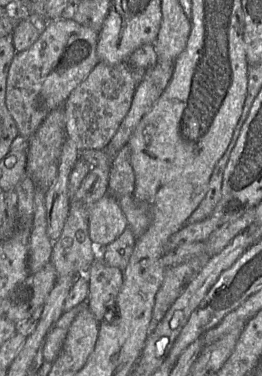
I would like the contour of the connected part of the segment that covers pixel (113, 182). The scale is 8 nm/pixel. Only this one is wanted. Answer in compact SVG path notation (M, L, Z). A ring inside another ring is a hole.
M125 144L112 161L109 177L109 194L115 197L133 195L135 173L130 160L130 148Z

